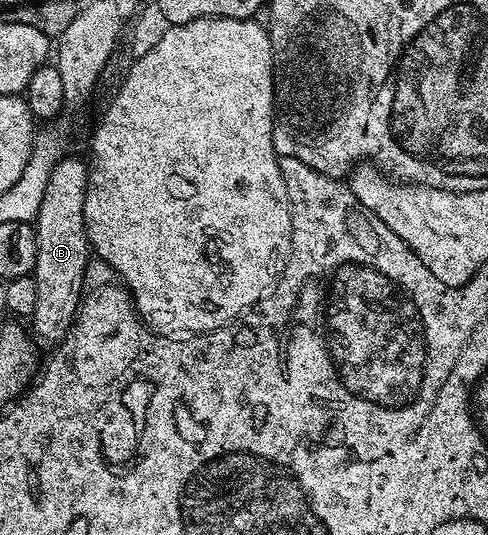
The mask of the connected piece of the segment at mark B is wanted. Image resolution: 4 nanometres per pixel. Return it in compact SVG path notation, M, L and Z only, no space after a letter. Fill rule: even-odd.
M73 155L63 157L52 171L52 179L48 179L48 191L44 191L44 203L34 225L36 259L32 276L36 279L36 311L32 333L43 346L54 347L65 339L84 300L82 280L86 277L86 260L92 257L84 223L84 195L89 174L83 158L81 161Z

